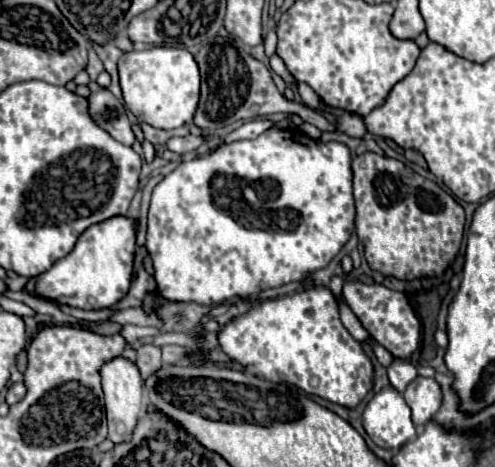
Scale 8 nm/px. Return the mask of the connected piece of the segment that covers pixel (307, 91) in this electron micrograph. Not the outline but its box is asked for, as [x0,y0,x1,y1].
[298,82,324,110]

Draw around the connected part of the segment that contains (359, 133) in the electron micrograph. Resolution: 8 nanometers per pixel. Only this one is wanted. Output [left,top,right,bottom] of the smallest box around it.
[334,114,366,138]

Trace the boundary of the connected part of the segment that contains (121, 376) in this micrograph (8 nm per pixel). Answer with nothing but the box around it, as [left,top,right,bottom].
[102,358,142,444]

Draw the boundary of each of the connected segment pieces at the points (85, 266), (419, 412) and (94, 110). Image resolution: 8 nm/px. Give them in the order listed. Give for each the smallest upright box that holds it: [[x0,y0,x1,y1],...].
[[24,218,136,310],[404,376,442,426],[88,90,136,146]]

